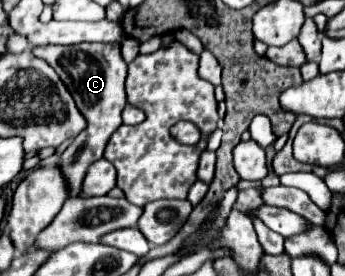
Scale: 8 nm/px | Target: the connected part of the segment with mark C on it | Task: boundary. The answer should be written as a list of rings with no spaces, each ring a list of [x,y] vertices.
[[[75,44],[75,46],[41,46],[31,50],[37,58],[43,58],[55,68],[59,78],[67,84],[77,108],[87,118],[87,128],[71,142],[71,146],[61,154],[61,170],[69,182],[71,194],[81,192],[81,180],[91,162],[103,156],[109,136],[121,126],[121,110],[127,104],[125,98],[125,76],[127,62],[121,56],[119,44]]]

